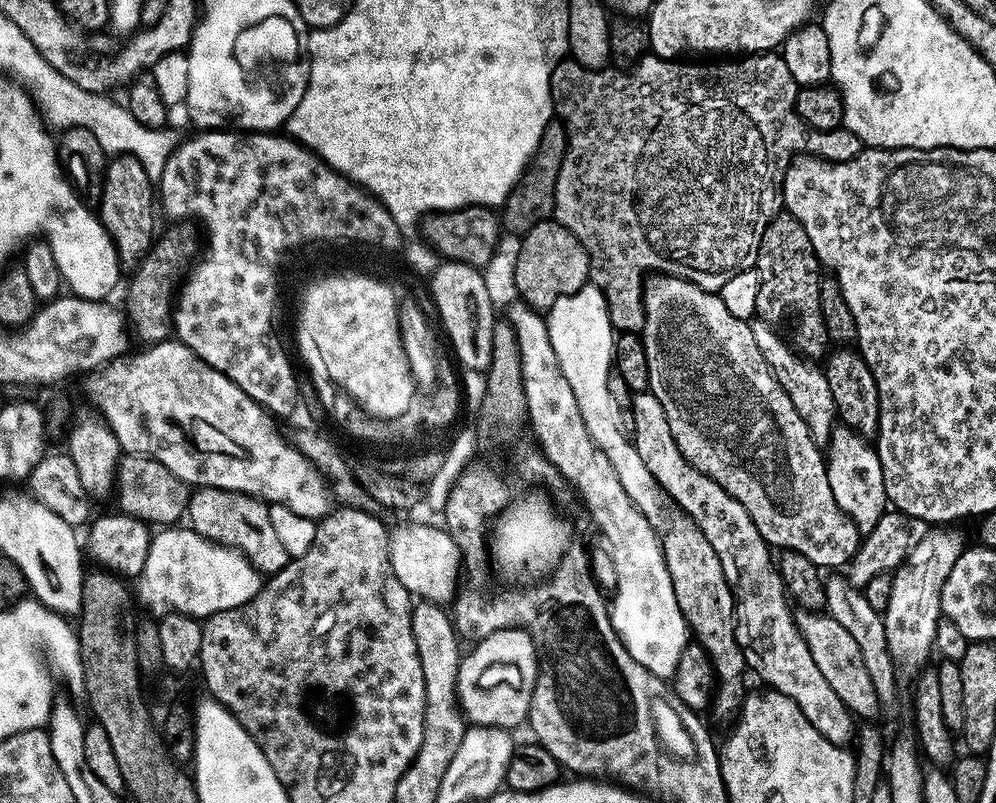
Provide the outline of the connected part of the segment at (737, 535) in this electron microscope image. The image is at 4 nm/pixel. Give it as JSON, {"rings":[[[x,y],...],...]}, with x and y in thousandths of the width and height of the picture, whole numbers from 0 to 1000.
{"rings":[[[641,488],[634,494],[635,498],[635,533],[634,542],[641,565],[645,568],[645,575],[649,575],[649,585],[657,590],[657,595],[670,610],[675,619],[675,626],[686,635],[692,645],[705,660],[705,665],[717,680],[717,690],[725,700],[725,710],[729,715],[729,725],[735,731],[735,740],[738,743],[737,756],[739,758],[739,798],[747,816],[748,828],[755,832],[768,847],[772,858],[784,862],[799,875],[801,884],[833,924],[844,929],[850,928],[857,917],[857,893],[851,882],[833,859],[833,849],[825,844],[825,834],[821,834],[817,819],[813,819],[813,809],[805,795],[805,790],[799,778],[796,753],[793,751],[791,738],[787,736],[787,726],[782,711],[777,706],[777,687],[772,677],[767,674],[765,665],[761,665],[761,655],[749,640],[745,625],[737,621],[732,613],[725,610],[721,600],[717,600],[709,590],[705,590],[681,560],[677,550],[677,540],[673,540],[673,531],[669,527],[669,511],[665,511],[665,501],[657,496],[655,488]]]}

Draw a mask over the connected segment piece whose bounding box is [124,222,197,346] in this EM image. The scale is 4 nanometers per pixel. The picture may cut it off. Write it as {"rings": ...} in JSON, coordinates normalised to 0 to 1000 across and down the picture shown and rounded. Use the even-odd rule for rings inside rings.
{"rings":[[[170,278],[170,284],[165,290],[162,288],[156,295],[153,308],[140,325],[139,333],[136,335],[138,339],[134,341],[133,350],[129,354],[129,370],[124,374],[126,381],[129,382],[127,397],[132,412],[134,415],[137,412],[138,421],[143,426],[142,430],[150,431],[161,423],[170,422],[171,375],[175,369],[175,355],[178,352],[177,342],[181,337],[184,340],[190,333],[194,320],[198,318],[197,289],[189,279],[192,278]],[[189,323],[191,323],[190,329]],[[173,352],[175,352],[174,359]]]}

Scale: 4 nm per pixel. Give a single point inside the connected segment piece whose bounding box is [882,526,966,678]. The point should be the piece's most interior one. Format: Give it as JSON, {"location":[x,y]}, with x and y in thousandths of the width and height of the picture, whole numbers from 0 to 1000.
{"location":[917,763]}

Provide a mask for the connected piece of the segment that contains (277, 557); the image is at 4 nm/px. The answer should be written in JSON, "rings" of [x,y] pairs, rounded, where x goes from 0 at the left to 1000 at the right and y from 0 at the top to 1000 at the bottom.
{"rings":[[[198,606],[189,620],[187,648],[193,660],[209,674],[241,687],[262,715],[272,715],[289,704],[291,694],[271,650],[269,628],[256,618],[229,609]]]}

